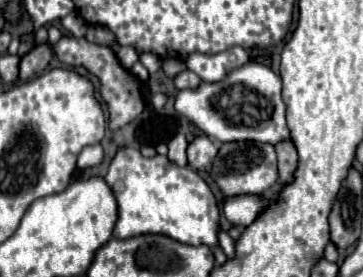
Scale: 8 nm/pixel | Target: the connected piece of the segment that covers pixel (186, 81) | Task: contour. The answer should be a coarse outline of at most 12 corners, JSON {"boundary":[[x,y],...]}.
{"boundary":[[183,70],[173,78],[175,88],[195,88],[199,76]]}

